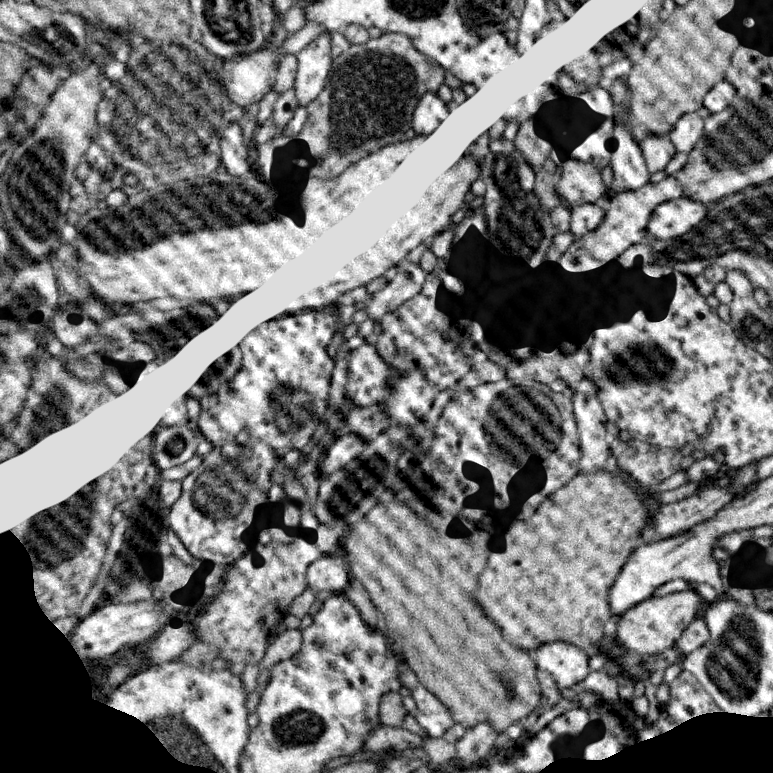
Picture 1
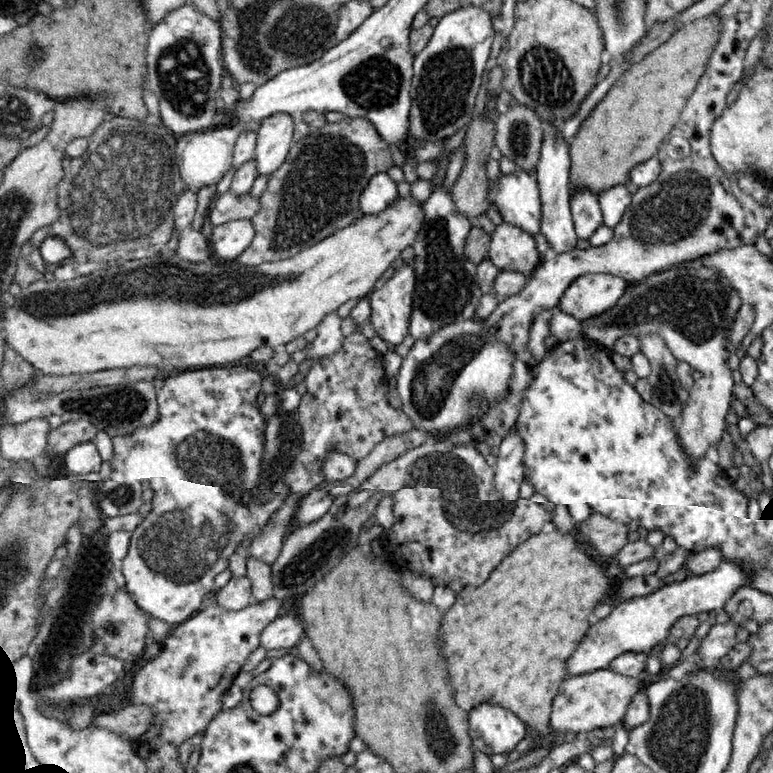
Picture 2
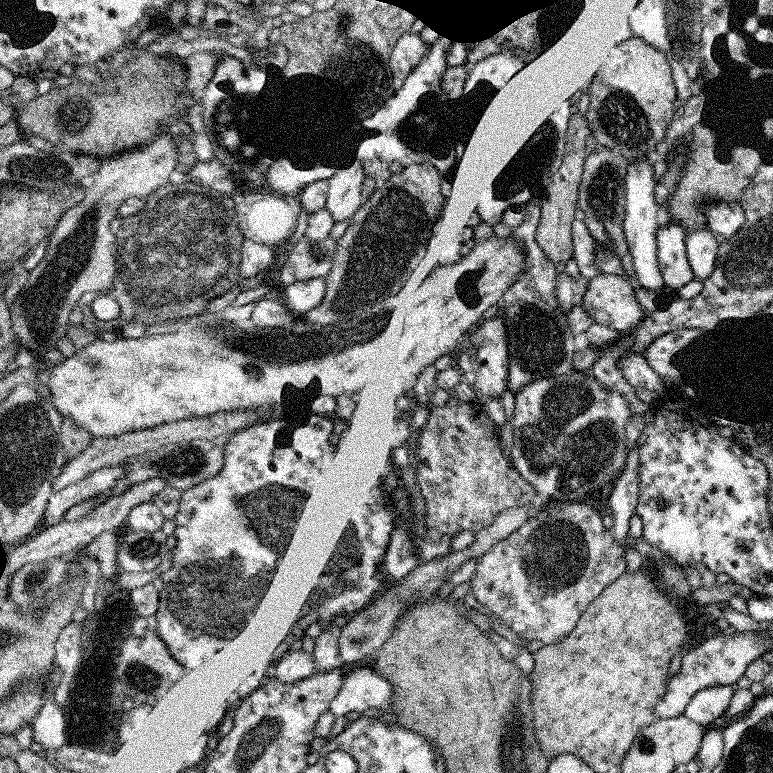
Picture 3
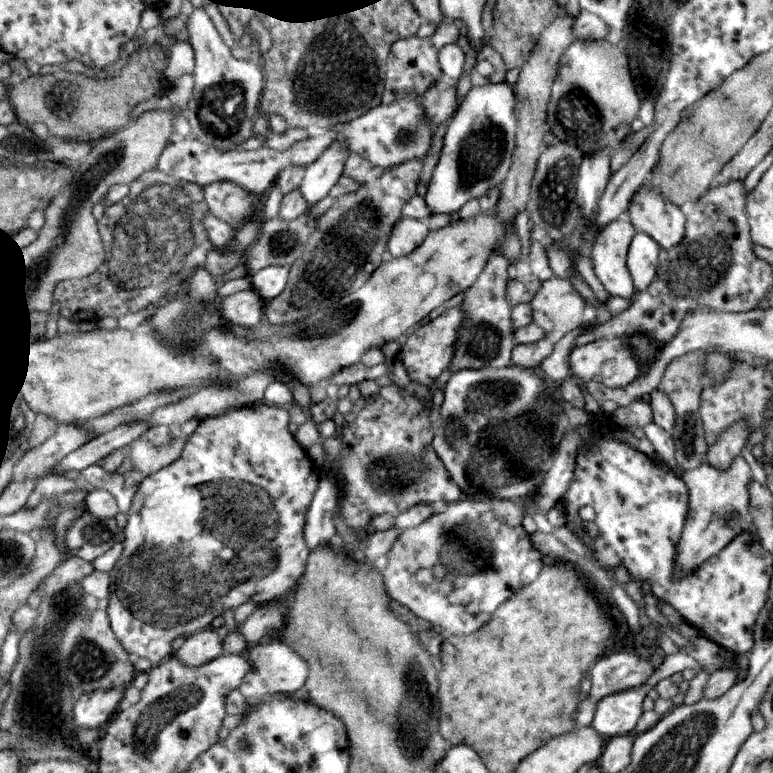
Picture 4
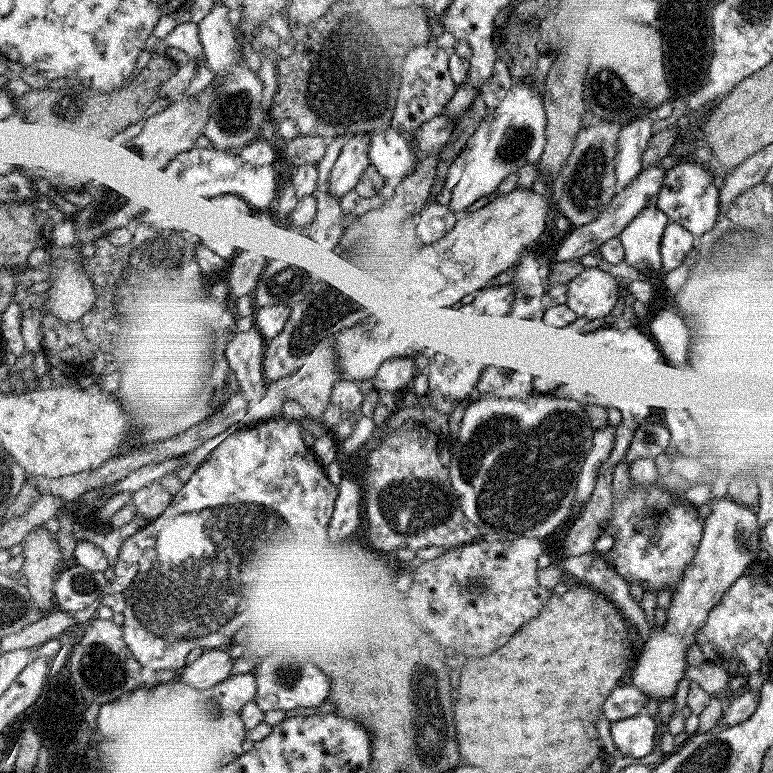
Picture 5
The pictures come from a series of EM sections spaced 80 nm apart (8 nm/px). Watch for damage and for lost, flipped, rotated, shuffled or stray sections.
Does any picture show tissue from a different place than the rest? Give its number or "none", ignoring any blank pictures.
none

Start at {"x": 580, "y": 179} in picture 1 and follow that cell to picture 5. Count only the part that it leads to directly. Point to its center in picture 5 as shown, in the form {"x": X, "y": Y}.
{"x": 593, "y": 294}

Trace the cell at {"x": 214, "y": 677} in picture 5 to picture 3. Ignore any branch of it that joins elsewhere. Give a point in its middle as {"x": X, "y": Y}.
{"x": 296, "y": 666}

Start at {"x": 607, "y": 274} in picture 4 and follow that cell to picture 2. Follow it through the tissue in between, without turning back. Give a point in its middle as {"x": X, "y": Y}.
{"x": 587, "y": 217}

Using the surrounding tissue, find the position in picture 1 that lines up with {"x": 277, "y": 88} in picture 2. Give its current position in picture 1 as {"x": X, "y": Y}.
{"x": 319, "y": 5}

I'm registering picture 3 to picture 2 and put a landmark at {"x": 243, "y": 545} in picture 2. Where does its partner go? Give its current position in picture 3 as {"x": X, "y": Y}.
{"x": 310, "y": 612}

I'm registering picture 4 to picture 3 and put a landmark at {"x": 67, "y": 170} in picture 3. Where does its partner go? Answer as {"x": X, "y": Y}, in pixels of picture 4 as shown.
{"x": 57, "y": 150}

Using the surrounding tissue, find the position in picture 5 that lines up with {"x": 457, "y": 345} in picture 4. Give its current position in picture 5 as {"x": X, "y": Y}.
{"x": 473, "y": 372}

